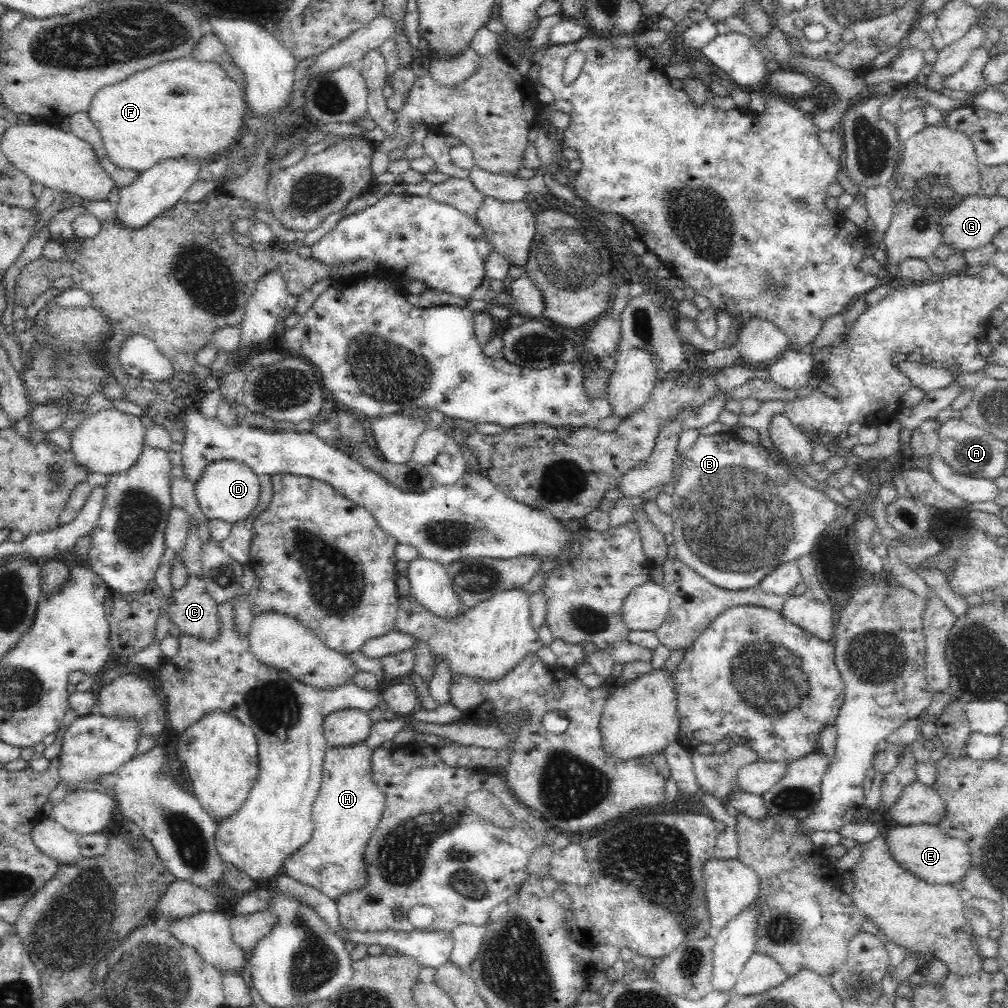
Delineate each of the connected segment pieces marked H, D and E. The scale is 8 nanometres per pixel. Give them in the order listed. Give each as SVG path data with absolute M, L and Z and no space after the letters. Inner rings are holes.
M402 716L392 720L381 718L372 722L370 732L362 743L326 749L322 784L311 810L312 836L284 860L283 872L298 882L320 889L335 901L336 896L362 887L368 878L364 875L364 848L382 819L386 802L386 795L372 780L371 756L383 742L392 740L402 726Z
M218 458L218 460L208 462L204 466L204 470L200 472L200 478L196 482L192 482L192 485L194 485L194 493L196 493L196 501L200 505L200 511L207 519L210 521L220 519L232 524L236 524L238 520L246 518L252 512L261 493L259 475L243 462L231 458Z
M891 823L884 836L892 858L908 872L930 884L953 884L961 880L971 863L968 845L960 838L942 833L935 824L905 826Z

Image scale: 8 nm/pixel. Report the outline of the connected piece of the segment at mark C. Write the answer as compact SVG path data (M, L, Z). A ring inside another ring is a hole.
M189 576L188 581L180 589L174 589L168 608L170 621L180 628L181 634L199 636L202 640L212 640L220 632L217 603L206 592L206 586L201 577Z

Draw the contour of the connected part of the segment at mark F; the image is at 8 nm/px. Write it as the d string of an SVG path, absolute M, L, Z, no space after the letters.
M194 57L180 58L175 60L166 60L164 64L152 65L146 70L136 72L134 75L128 76L125 80L112 84L108 87L100 88L93 97L90 104L90 109L87 111L92 123L97 127L97 130L101 133L103 139L103 146L106 150L106 154L110 157L110 160L120 168L128 168L137 170L139 173L148 168L152 168L155 164L158 164L160 160L168 158L195 158L196 160L206 161L210 160L212 156L218 156L220 152L232 150L238 143L238 140L244 133L245 121L244 118L248 116L250 109L245 103L245 92L239 87L232 78L226 75L226 72L217 63L212 62L199 62Z

